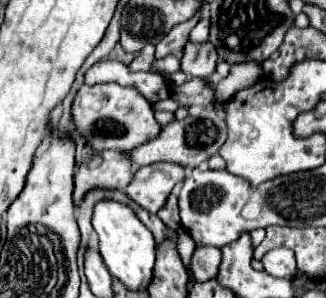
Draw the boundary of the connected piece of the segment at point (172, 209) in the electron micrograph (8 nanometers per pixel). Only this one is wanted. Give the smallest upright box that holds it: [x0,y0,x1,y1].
[157,184,181,230]

